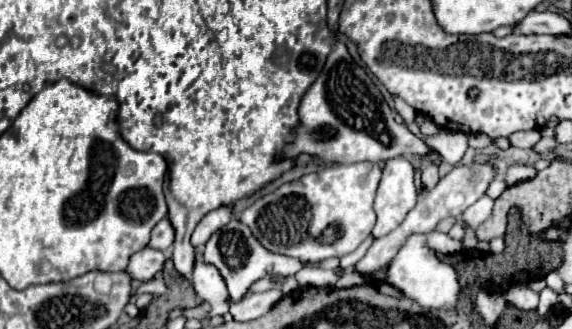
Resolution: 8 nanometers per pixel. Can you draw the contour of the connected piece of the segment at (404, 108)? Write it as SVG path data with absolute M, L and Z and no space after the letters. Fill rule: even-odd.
M393 96L393 100L395 100L395 110L405 118L405 124L411 124L413 118L415 118L415 110L399 96Z

